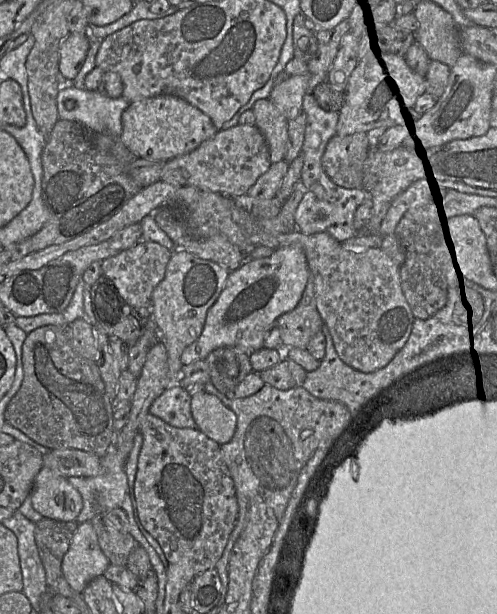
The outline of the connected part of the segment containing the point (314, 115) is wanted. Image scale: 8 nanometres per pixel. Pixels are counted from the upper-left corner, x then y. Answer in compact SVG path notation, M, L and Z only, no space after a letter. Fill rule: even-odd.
M325 74L311 75L303 97L302 110L306 114L306 125L302 146L303 167L300 180L307 188L307 192L295 211L294 222L296 230L304 234L312 235L327 232L341 243L358 234L354 227L355 212L358 206L366 200L367 194L363 188L346 189L336 185L322 168L322 156L329 140L337 133L336 127L339 120L339 112L323 110L313 96L316 86L326 80Z

